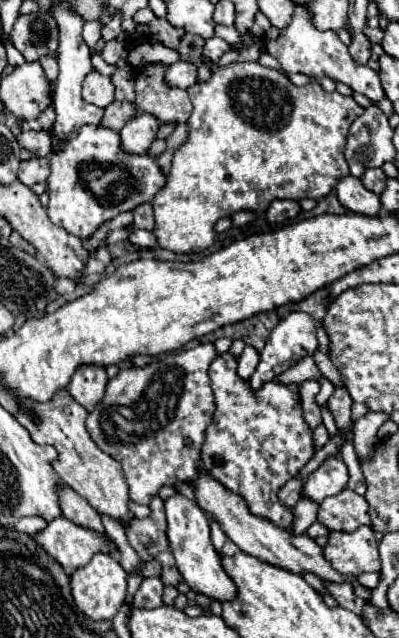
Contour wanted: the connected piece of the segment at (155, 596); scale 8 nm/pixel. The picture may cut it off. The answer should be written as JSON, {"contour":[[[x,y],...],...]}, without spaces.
{"contour":[[[145,577],[133,597],[133,605],[135,607],[159,607],[163,603],[161,595],[163,595],[163,581],[159,577]]]}

